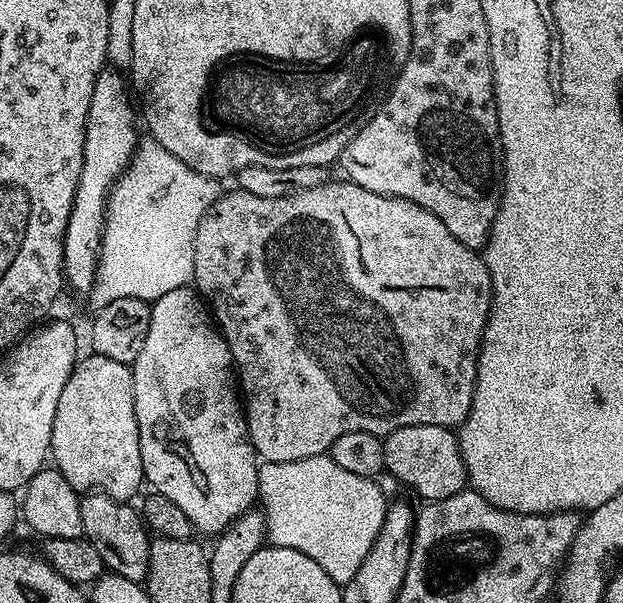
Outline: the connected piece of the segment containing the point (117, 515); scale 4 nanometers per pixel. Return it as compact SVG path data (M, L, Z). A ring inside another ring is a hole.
M88 493L80 500L83 538L89 539L98 549L105 568L118 577L126 577L126 581L143 584L148 577L150 565L150 532L142 518L141 512L132 508L128 501L111 499L108 495Z

